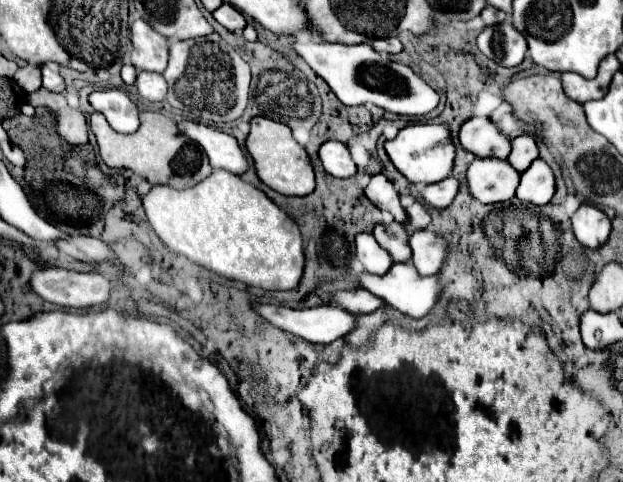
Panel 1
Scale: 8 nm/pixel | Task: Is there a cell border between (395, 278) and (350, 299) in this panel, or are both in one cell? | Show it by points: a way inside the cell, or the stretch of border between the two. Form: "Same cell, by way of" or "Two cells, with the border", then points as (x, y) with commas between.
Two cells, with the border (360, 288), (370, 290), (373, 294), (379, 295), (379, 298), (383, 298), (383, 300), (387, 301), (388, 307)

